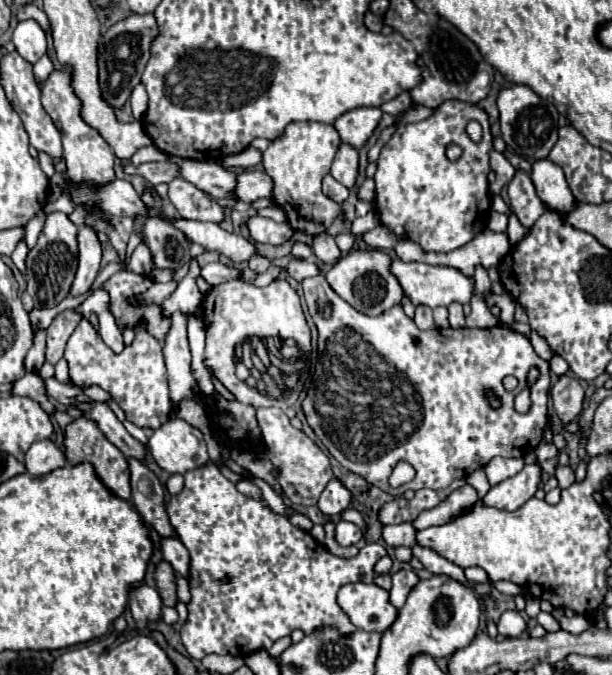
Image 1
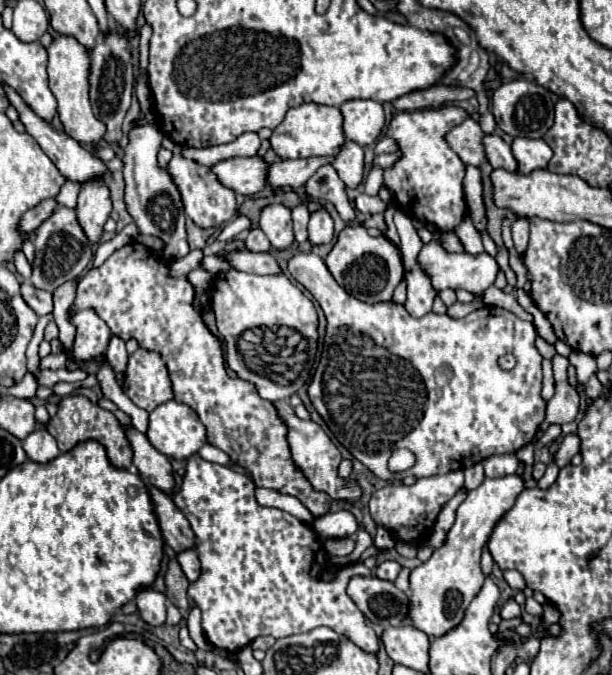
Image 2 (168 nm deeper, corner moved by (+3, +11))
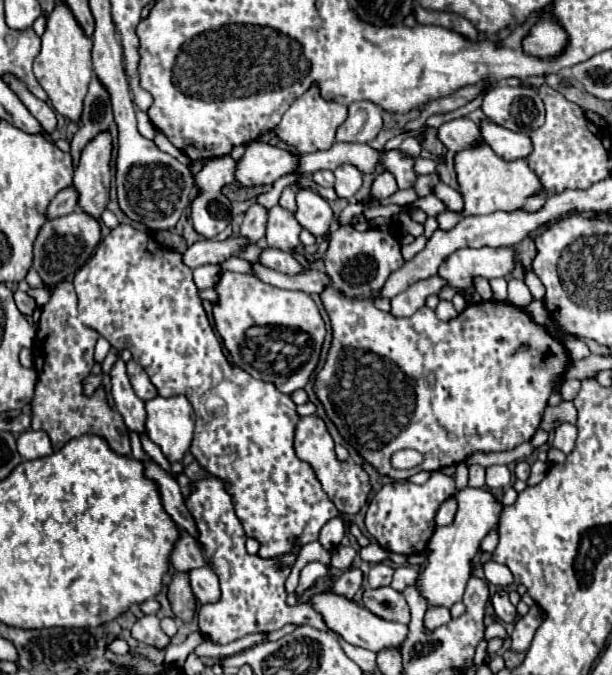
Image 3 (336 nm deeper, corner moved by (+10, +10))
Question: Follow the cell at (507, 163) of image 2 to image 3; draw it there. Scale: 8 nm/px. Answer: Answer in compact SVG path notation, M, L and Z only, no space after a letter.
M456 118L456 120L444 122L438 128L438 140L444 144L446 150L452 150L452 152L472 148L478 142L482 142L478 124L474 124L468 118Z

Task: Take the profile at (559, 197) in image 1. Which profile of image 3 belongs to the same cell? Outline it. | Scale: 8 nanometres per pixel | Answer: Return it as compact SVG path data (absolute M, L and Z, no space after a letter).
M484 118L480 122L480 136L504 160L526 158L532 152L532 142L526 134L512 132L504 126L498 126L498 124L490 122L488 118Z

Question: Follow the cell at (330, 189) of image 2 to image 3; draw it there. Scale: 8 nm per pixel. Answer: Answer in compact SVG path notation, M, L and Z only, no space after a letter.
M318 170L312 178L314 178L314 182L318 186L324 186L324 188L332 188L334 186L334 174L330 170Z

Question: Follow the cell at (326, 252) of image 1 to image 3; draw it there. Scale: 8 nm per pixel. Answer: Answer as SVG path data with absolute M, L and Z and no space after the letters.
M298 188L296 192L296 220L310 230L314 236L324 236L332 224L332 208L328 200L308 188Z

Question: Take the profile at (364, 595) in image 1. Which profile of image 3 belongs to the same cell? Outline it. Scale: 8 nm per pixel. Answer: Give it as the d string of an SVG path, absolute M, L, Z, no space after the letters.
M390 586L376 588L376 590L368 588L364 592L362 602L370 612L374 612L376 616L380 616L384 620L398 620L402 624L410 622L410 608L408 608L404 596L396 590L392 590Z

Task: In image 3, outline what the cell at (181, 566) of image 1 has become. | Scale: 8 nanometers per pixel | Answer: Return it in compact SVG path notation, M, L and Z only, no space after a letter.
M210 566L190 570L190 584L192 592L198 598L200 604L218 602L220 600L220 580L216 578L216 572Z

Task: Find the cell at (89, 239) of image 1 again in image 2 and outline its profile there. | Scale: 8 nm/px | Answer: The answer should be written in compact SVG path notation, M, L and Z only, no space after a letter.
M101 179L85 183L81 187L75 211L77 221L85 231L87 239L91 241L91 245L97 245L103 233L103 225L111 213L111 199L107 185Z

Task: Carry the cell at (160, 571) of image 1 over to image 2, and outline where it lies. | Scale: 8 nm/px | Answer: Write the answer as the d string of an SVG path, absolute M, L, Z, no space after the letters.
M175 559L169 561L167 565L167 573L165 573L165 585L167 585L167 599L177 605L181 611L187 611L189 609L189 599L187 599L187 577L183 575L179 563Z

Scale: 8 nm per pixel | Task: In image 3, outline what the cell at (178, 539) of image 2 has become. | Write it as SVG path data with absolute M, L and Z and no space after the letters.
M184 530L180 532L180 538L178 538L176 546L174 546L174 552L172 552L170 562L172 562L172 566L174 566L178 572L188 572L188 570L206 566L202 548L200 548L198 542L196 542L188 532L184 532Z

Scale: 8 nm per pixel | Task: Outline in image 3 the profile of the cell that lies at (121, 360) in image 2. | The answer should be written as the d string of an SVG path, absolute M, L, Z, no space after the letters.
M118 360L112 370L112 396L114 396L114 404L116 410L122 414L126 426L130 430L134 430L136 434L144 432L144 418L146 418L146 410L144 410L144 402L134 394L128 376L126 376L126 366L122 360Z

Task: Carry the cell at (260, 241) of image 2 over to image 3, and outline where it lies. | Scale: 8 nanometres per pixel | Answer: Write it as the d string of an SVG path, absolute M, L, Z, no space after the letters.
M254 202L244 214L244 222L240 226L240 234L250 238L252 244L256 244L266 232L266 220L268 220L268 210Z

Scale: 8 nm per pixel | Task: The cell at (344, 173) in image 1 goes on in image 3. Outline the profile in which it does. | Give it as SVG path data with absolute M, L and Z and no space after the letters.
M350 164L338 166L338 168L334 170L334 176L336 176L336 186L334 186L334 190L336 190L336 194L338 194L340 198L352 198L352 196L360 190L360 186L362 186L362 172L356 170L356 168L350 166Z

